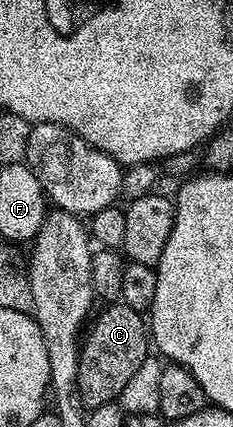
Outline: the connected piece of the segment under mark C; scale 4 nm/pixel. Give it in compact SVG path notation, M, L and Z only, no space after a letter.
M110 304L105 309L98 319L93 319L94 327L92 322L85 331L78 352L78 391L86 408L103 406L120 397L124 384L136 376L136 368L144 364L152 350L147 319L139 311L125 304Z

